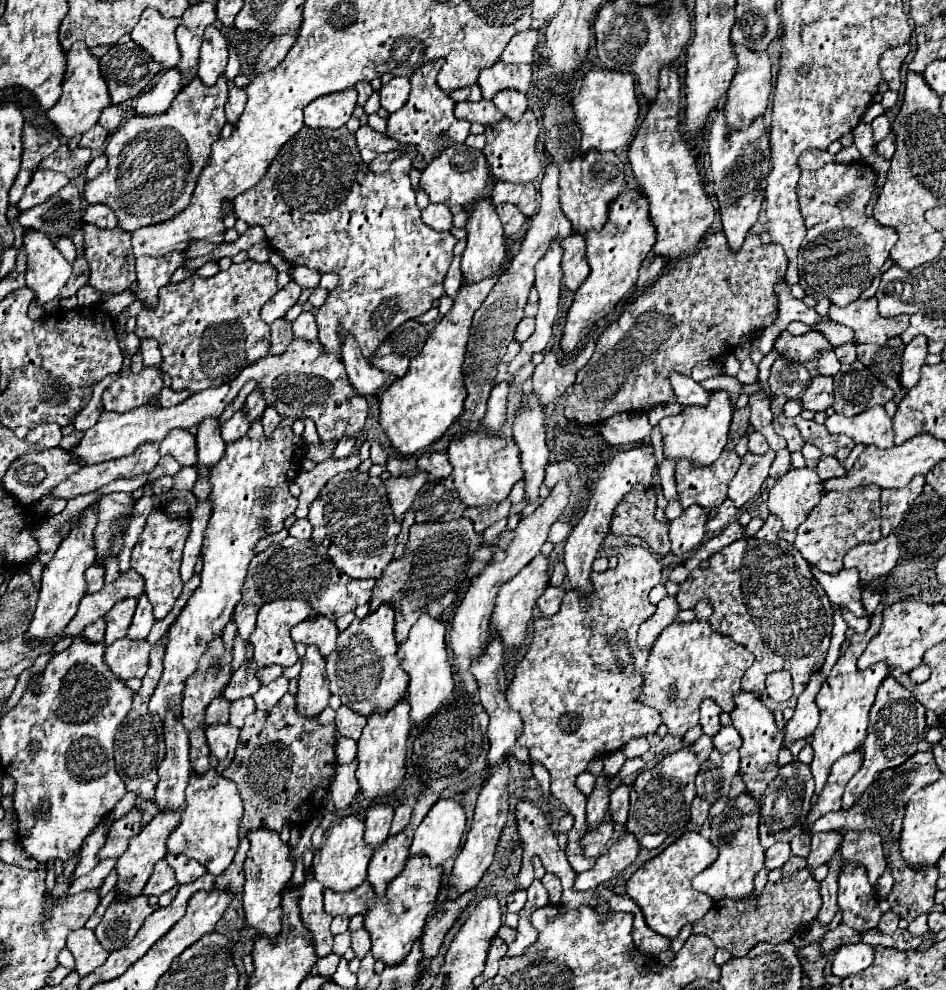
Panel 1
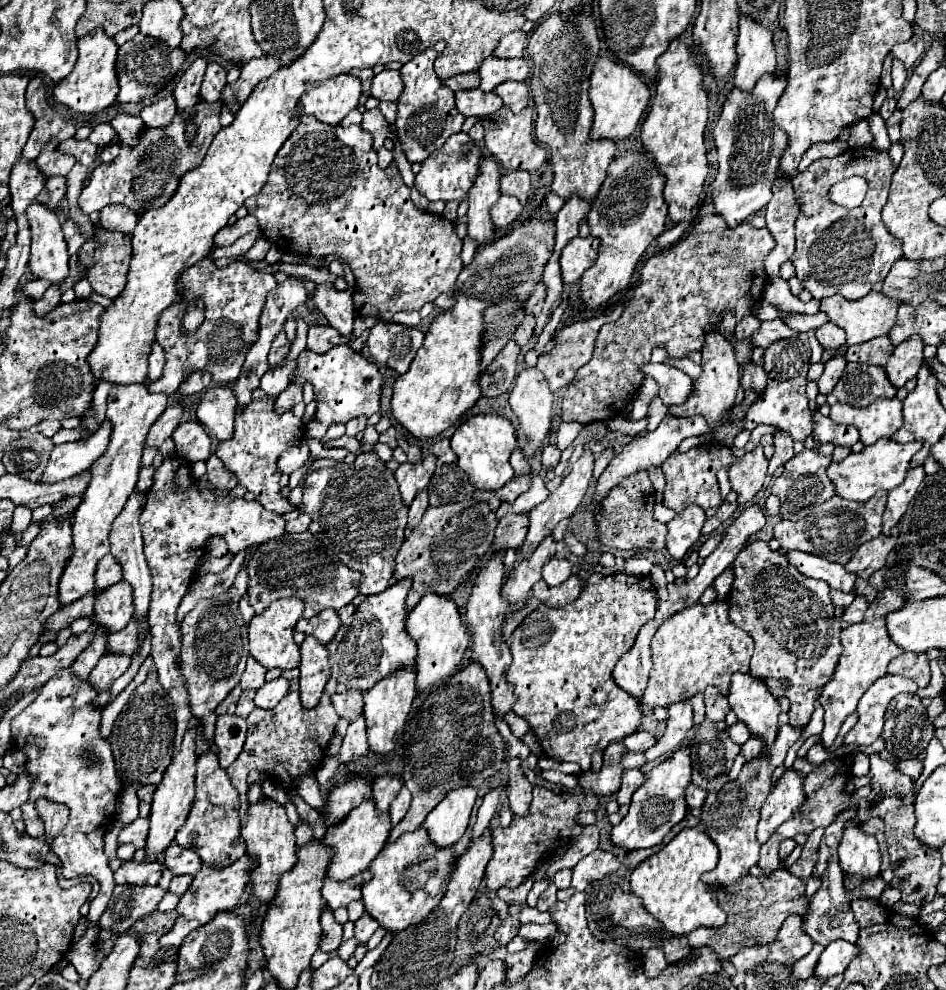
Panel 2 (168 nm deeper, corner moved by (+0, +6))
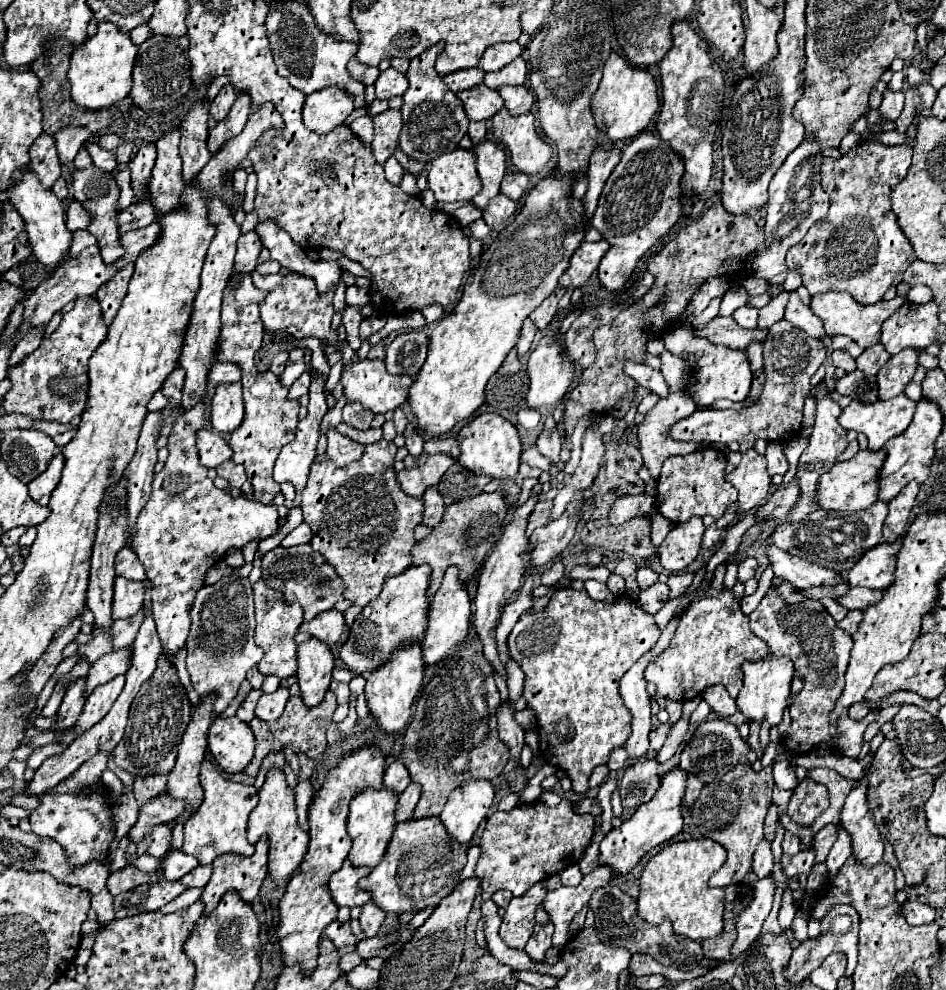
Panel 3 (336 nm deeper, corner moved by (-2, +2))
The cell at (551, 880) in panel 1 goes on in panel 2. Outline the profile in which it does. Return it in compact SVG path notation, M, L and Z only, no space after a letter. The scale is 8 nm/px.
M561 869L561 871L557 871L557 873L553 875L553 885L555 885L557 889L569 887L569 883L571 883L571 869Z

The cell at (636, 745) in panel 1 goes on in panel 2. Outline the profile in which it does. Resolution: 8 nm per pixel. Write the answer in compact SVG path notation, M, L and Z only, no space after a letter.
M635 731L629 737L625 737L623 743L625 743L625 747L629 751L645 751L651 745L655 745L655 737L651 733L647 733L647 731Z

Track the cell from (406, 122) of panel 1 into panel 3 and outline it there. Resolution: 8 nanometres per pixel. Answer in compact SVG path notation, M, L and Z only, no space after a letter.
M437 43L429 47L425 53L419 57L411 59L407 79L409 79L409 89L403 95L403 129L399 137L399 147L403 153L411 155L417 161L429 163L437 159L441 153L449 153L459 147L459 141L465 137L469 119L465 117L461 99L447 89L443 83L443 77L435 71L435 59L443 51L443 45Z

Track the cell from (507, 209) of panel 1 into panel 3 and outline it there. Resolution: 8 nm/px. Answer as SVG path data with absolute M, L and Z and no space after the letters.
M499 193L497 197L493 197L493 201L489 201L487 209L483 211L483 219L489 227L497 227L497 225L505 223L515 211L517 211L515 201L511 201L509 197Z

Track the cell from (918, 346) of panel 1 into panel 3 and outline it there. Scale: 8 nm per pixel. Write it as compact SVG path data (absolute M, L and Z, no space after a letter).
M905 349L893 355L877 373L879 399L891 399L903 393L917 369L917 349Z

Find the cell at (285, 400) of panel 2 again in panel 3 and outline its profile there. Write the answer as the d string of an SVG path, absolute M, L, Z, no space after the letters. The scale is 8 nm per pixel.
M305 371L291 387L289 387L289 397L291 399L299 399L301 395L305 395L309 391L309 383L311 383L311 377L309 377L309 371Z

